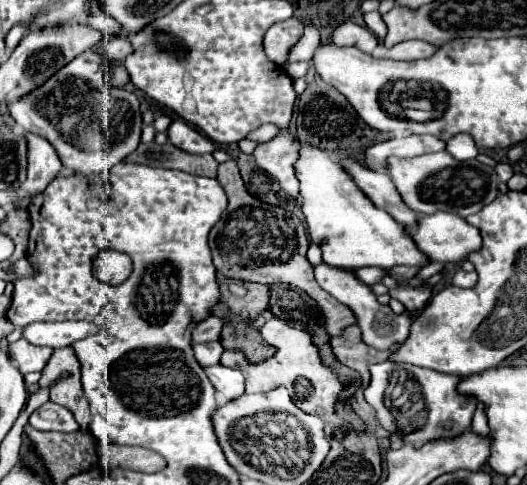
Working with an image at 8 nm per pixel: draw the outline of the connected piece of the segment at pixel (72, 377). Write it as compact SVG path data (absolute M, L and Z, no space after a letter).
M71 347L55 349L45 369L41 371L39 387L49 387L51 401L67 407L75 417L85 417L83 411L83 389L81 389L81 373L79 361Z

